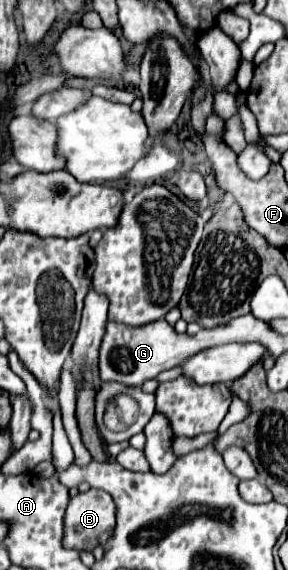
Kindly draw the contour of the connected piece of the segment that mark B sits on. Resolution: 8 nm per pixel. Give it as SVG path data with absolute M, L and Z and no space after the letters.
M91 488L87 492L79 492L69 500L63 522L65 522L63 546L73 548L77 552L93 552L97 546L105 546L107 538L111 538L115 530L115 502L103 490Z

